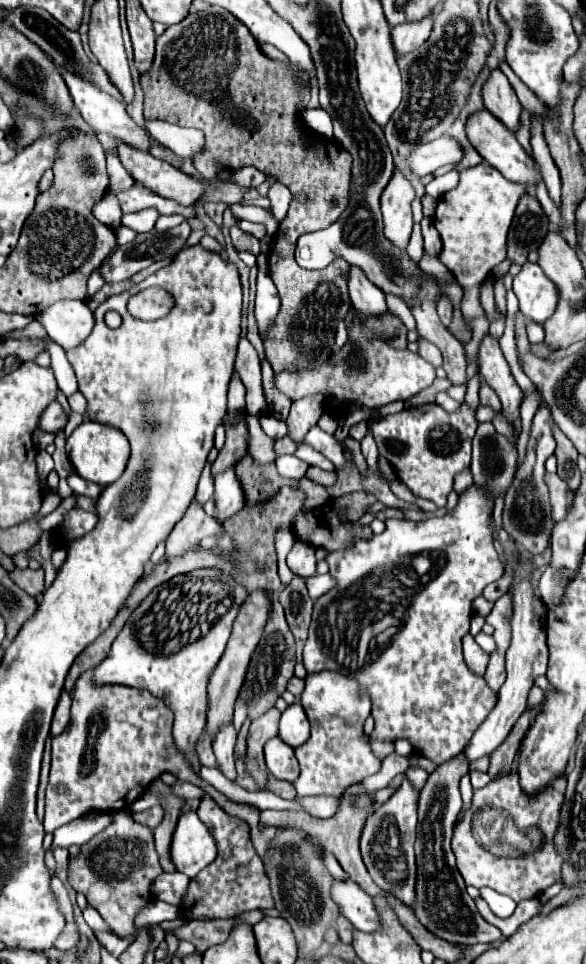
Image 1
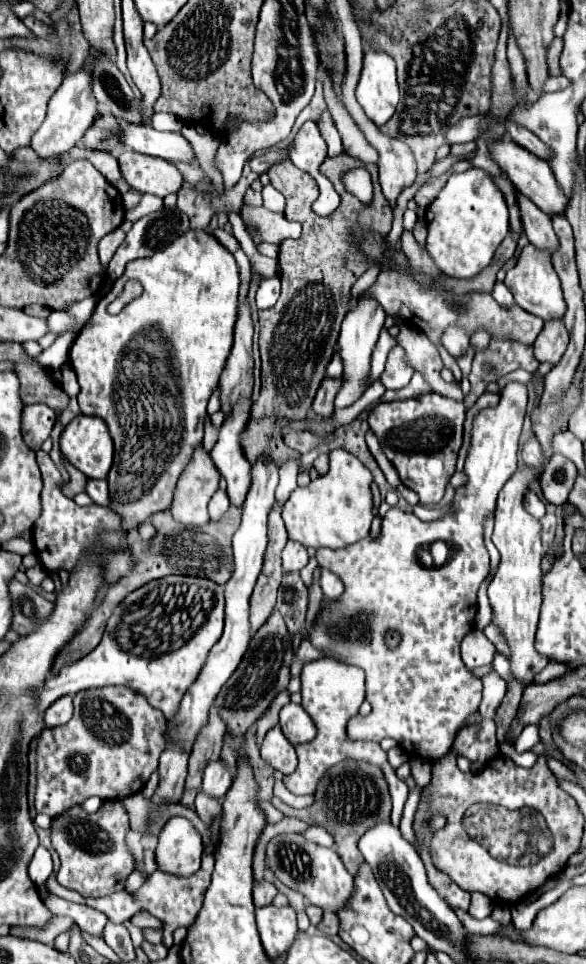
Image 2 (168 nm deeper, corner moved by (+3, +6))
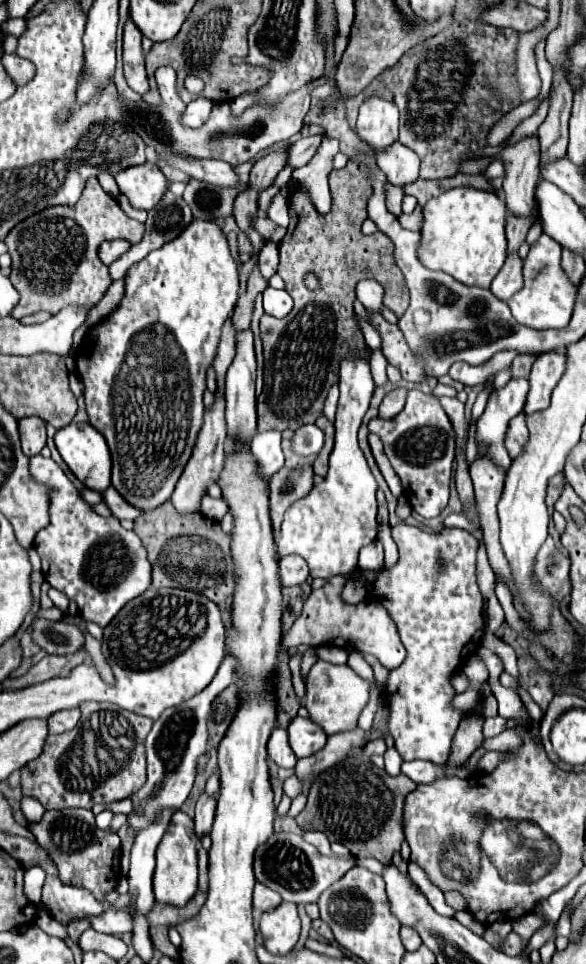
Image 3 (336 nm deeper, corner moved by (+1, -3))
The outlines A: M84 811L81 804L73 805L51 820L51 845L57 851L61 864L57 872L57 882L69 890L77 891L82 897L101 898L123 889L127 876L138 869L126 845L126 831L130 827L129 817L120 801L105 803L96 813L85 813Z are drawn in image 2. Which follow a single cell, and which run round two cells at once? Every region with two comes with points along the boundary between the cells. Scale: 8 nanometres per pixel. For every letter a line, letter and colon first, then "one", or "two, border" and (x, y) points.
A: one

